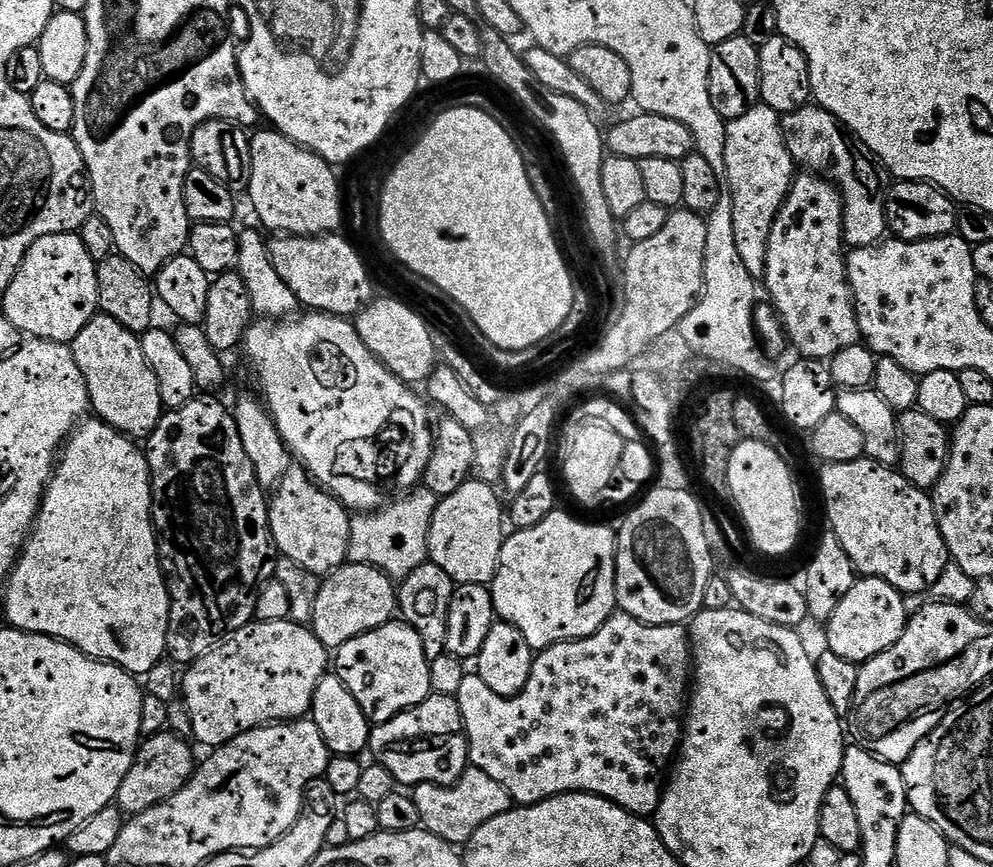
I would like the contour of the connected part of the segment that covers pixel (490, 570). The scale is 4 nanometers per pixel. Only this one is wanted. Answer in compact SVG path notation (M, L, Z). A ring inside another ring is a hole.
M470 478L436 505L428 531L428 554L431 563L442 566L457 585L488 586L496 576L498 558L506 539L506 508L500 505L496 490L491 484Z

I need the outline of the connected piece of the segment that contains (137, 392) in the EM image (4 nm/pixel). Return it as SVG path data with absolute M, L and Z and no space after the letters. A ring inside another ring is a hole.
M98 314L80 331L78 338L72 341L70 347L72 357L78 362L78 370L82 370L86 378L91 411L105 424L110 425L111 428L117 428L125 436L133 438L151 436L166 409L162 402L162 394L158 394L158 378L154 378L154 370L150 370L146 362L146 354L142 354L140 349L140 336L126 330L126 326L114 322L114 318Z

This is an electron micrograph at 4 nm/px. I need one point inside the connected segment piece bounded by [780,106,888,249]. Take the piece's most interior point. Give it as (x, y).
(815, 138)

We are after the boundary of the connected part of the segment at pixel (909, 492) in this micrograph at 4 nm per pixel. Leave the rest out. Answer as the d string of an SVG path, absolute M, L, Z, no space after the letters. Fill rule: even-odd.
M861 458L854 462L842 462L841 464L824 464L820 472L820 488L824 491L824 508L828 511L828 520L832 523L830 528L831 535L838 538L838 542L842 542L842 550L846 550L846 554L850 554L850 562L854 565L857 573L861 577L873 576L879 580L890 582L890 586L894 586L901 594L909 594L908 592L916 592L923 594L927 588L934 586L934 582L938 582L938 578L942 574L942 570L947 568L950 563L948 555L948 547L940 533L940 527L936 521L936 506L933 497L929 495L923 488L915 488L908 479L901 476L895 467L887 464L880 464L876 460Z

